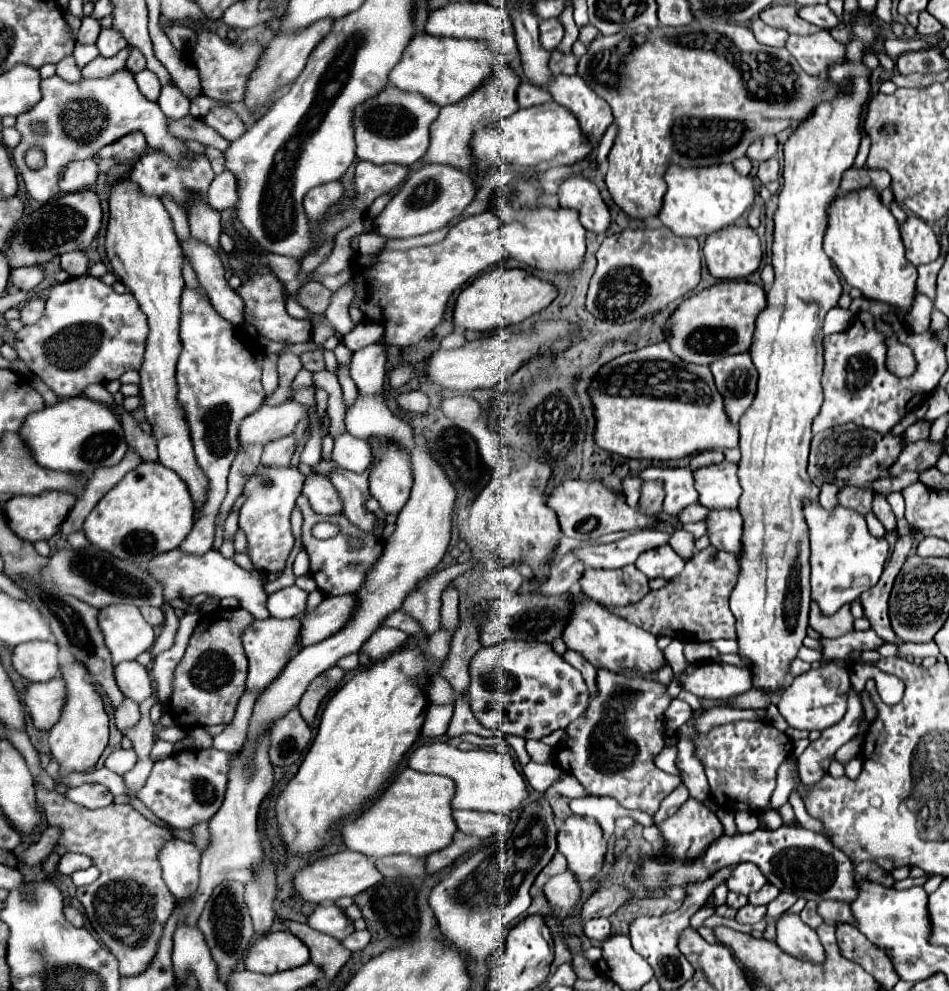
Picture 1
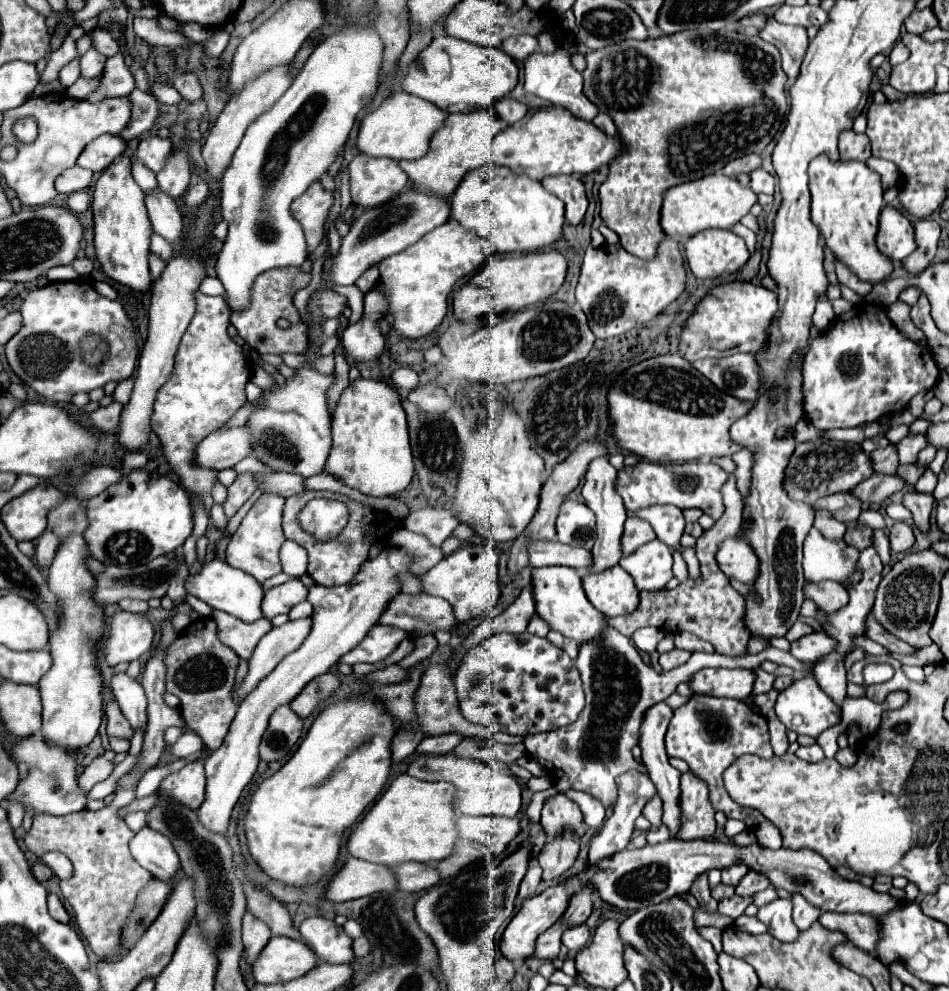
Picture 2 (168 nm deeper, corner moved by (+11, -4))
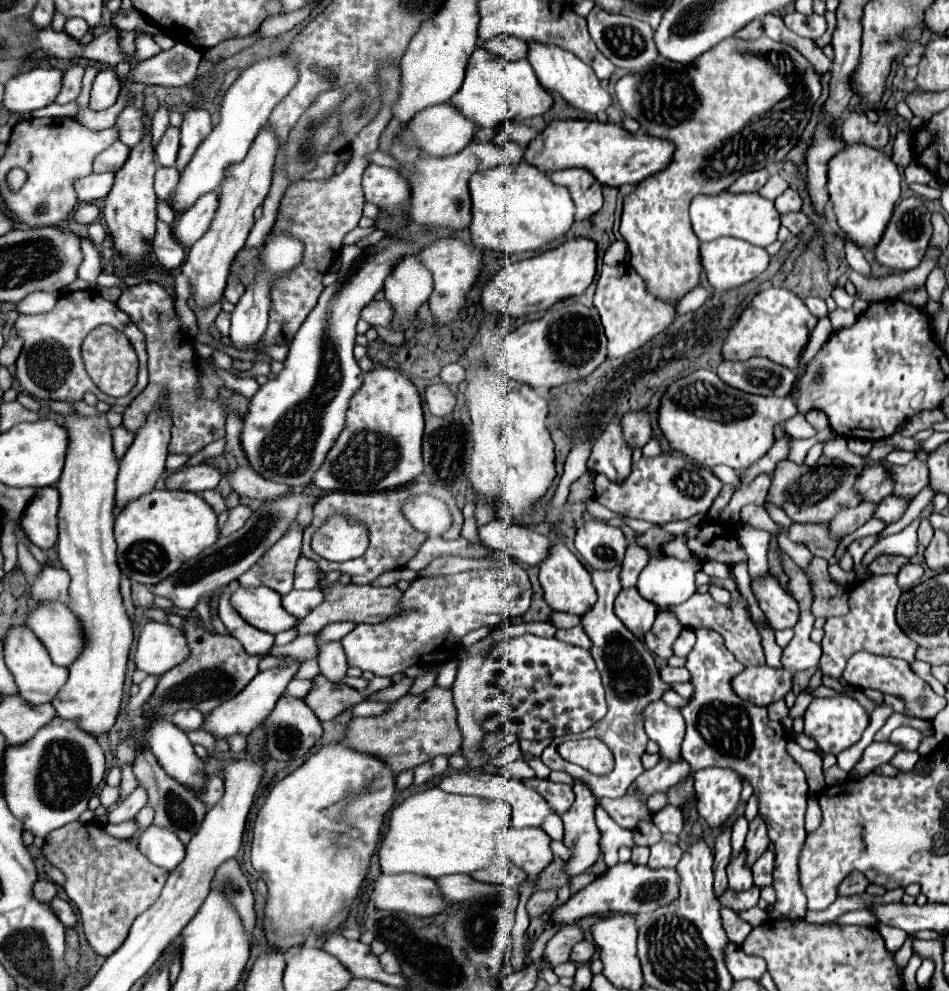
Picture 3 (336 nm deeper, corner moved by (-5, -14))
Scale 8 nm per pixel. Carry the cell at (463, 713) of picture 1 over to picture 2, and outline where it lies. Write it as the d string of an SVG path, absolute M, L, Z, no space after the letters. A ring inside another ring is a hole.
M444 734L444 736L428 736L424 738L418 748L416 754L430 754L430 756L438 756L438 754L450 754L454 750L454 746L462 740L460 734Z

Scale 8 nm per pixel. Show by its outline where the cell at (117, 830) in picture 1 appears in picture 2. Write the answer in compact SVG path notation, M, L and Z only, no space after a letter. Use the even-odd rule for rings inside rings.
M102 808L98 812L90 812L90 810L82 810L74 812L74 814L66 814L66 816L50 816L50 814L42 814L36 816L32 822L30 832L24 838L24 844L30 852L34 854L44 854L44 852L62 852L70 858L74 872L70 878L60 880L60 890L62 896L68 900L68 904L74 910L74 918L76 924L82 932L82 936L86 938L86 942L90 944L92 952L96 956L100 956L102 960L116 960L122 956L122 928L126 924L126 918L134 906L134 898L136 894L148 884L150 876L148 870L144 870L130 854L128 850L128 842L132 838L132 830L124 824L124 820L120 820L116 816L116 808Z

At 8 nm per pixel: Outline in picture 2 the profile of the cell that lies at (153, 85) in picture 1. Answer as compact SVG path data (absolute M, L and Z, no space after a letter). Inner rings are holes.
M118 52L116 56L110 56L106 60L106 68L98 88L92 94L88 94L84 100L100 102L104 98L122 98L128 96L132 90L134 90L134 78L124 64L124 56Z

